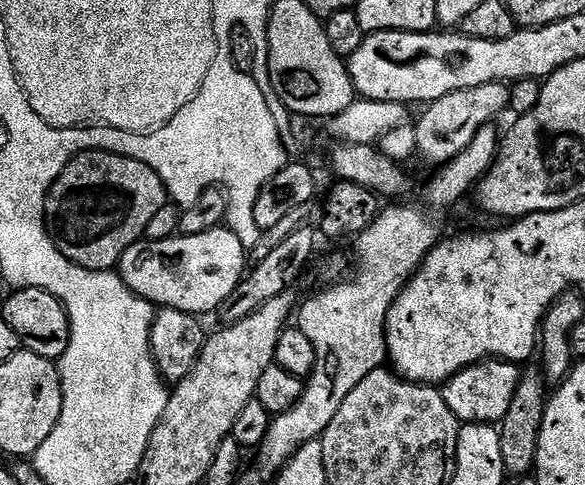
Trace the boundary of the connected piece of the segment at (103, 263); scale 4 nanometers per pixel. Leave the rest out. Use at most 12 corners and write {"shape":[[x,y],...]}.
{"shape":[[82,152],[46,195],[64,258],[117,269],[168,203],[144,162]]}

